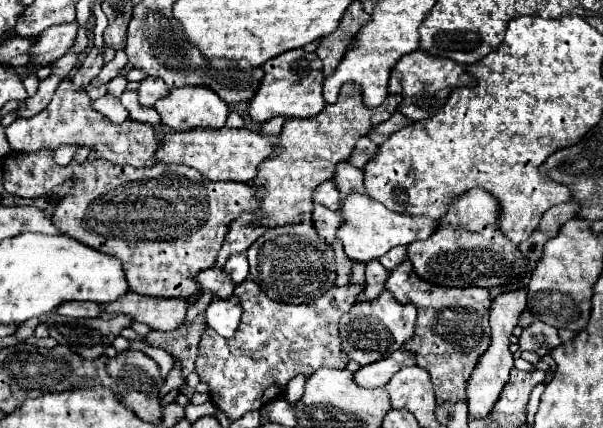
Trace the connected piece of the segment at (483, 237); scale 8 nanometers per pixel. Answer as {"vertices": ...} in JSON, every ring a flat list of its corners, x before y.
{"vertices":[[473,189,461,199,457,197,455,203,449,205,447,215,439,221,441,227,431,235,431,239,415,241,407,247,407,257,421,279,445,287,477,285,491,289,509,285,515,279,523,285,525,277,531,275,529,259,499,231,499,203,491,193]]}

